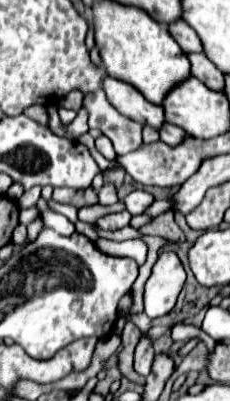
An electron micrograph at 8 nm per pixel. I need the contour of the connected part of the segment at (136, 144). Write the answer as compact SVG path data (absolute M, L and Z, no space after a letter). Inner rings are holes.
M96 92L94 96L84 96L84 108L90 110L90 118L88 118L90 128L98 128L104 136L108 136L118 156L142 148L144 144L142 124L122 116L110 104L104 92Z

